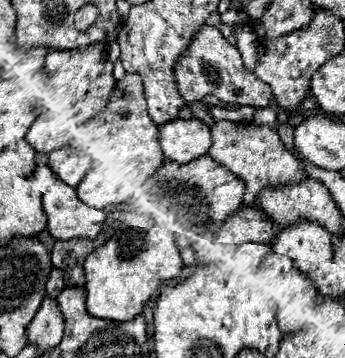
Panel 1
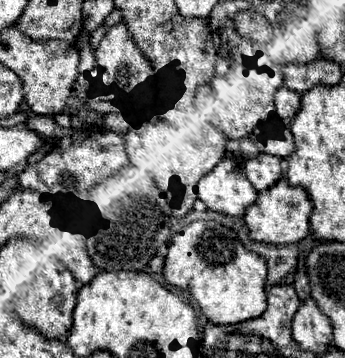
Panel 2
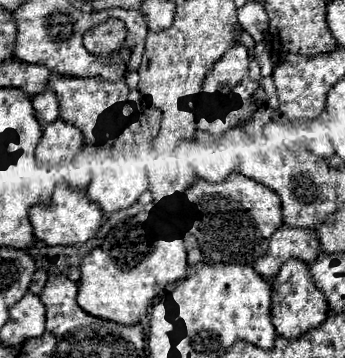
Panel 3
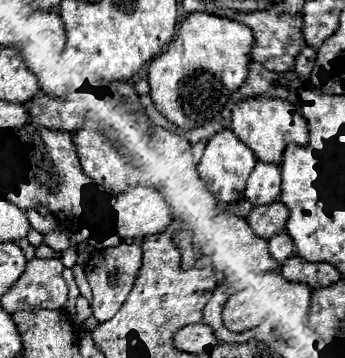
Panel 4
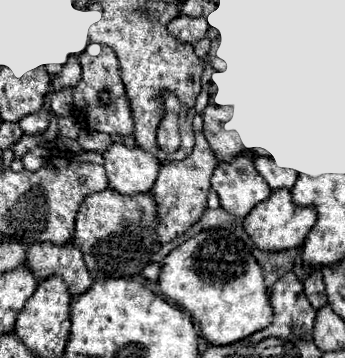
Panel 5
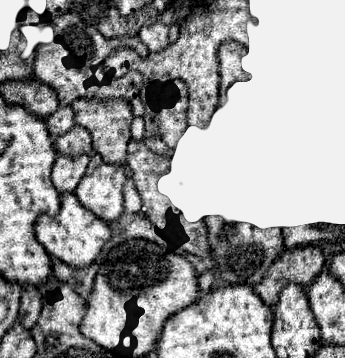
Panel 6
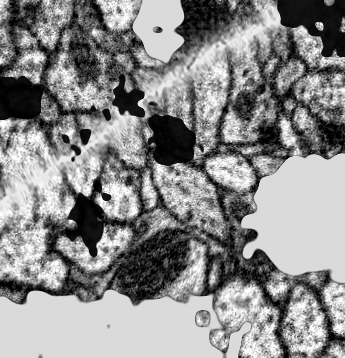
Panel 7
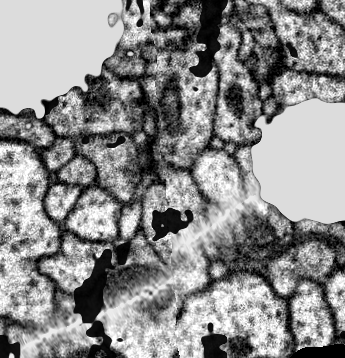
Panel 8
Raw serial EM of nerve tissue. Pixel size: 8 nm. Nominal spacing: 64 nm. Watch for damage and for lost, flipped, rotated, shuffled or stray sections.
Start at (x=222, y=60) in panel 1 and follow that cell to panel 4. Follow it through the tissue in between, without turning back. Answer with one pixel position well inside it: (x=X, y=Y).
(x=109, y=272)

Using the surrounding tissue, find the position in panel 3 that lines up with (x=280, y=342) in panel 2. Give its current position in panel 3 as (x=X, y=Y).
(x=61, y=327)

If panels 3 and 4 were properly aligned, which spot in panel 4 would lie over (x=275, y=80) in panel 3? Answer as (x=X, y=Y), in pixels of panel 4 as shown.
(x=72, y=290)

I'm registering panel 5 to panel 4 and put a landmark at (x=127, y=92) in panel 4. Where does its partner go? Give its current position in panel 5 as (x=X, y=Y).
(x=142, y=264)

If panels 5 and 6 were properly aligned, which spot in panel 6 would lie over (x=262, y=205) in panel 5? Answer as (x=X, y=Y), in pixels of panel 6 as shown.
(x=84, y=204)

